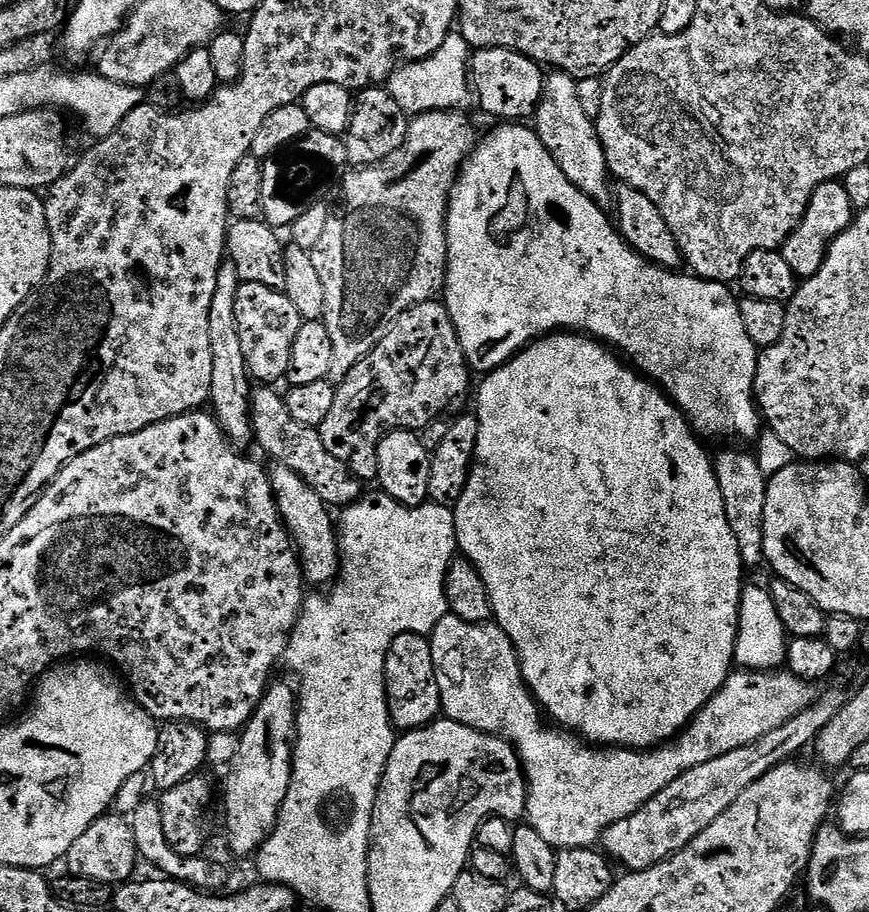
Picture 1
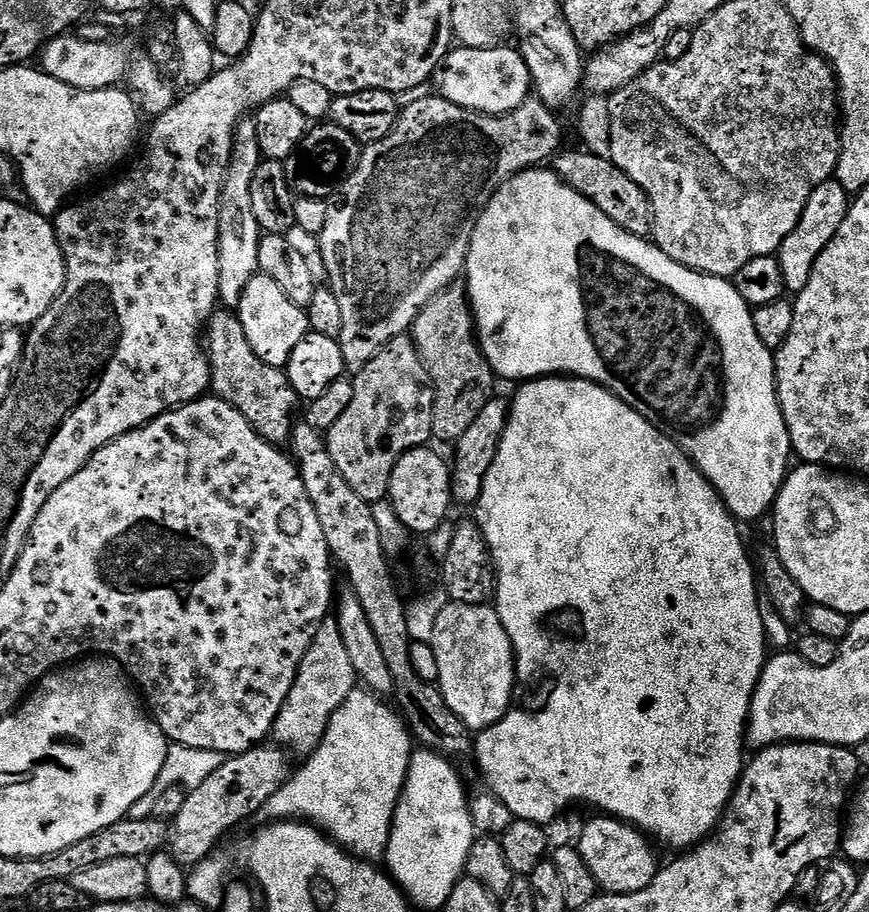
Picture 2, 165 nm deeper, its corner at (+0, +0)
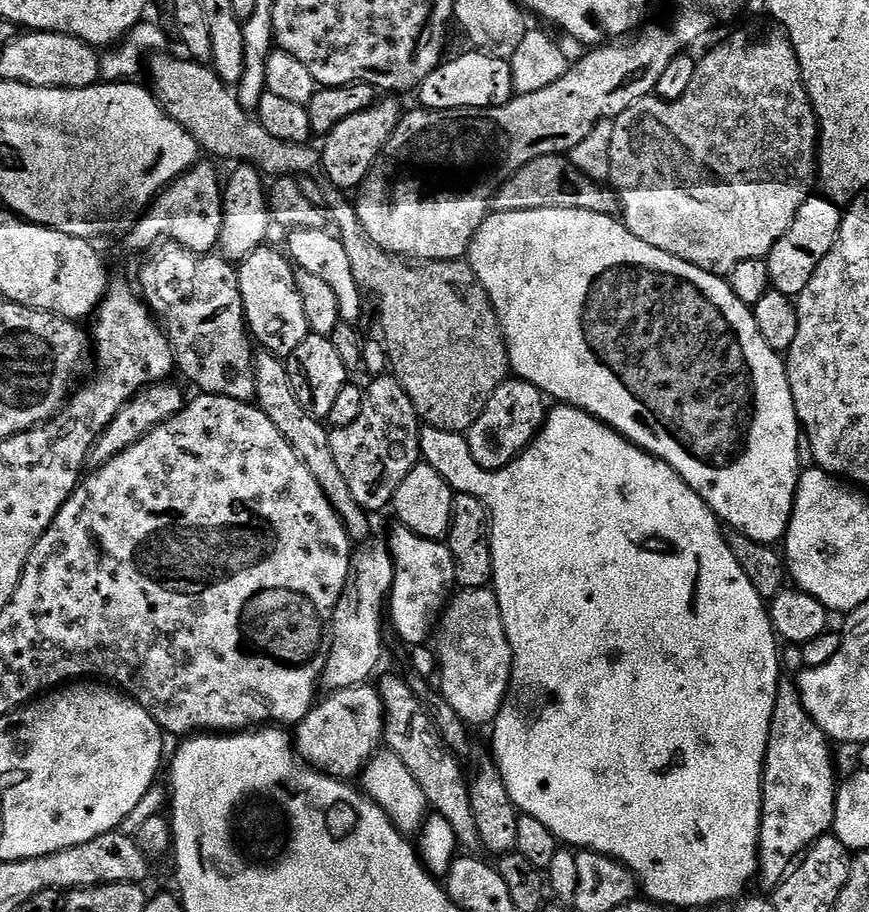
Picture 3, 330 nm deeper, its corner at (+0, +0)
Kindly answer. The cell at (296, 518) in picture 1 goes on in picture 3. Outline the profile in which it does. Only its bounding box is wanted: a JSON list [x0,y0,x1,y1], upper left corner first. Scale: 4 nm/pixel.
[376,674,470,817]

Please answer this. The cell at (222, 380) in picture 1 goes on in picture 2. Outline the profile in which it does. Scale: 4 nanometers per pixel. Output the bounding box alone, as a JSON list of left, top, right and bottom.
[218,118,262,310]

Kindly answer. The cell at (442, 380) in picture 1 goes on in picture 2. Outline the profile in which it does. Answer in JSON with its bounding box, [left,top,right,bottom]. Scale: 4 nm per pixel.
[326,335,434,505]

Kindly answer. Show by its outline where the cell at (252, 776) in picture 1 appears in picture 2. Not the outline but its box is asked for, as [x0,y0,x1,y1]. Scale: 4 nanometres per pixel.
[271,619,358,758]

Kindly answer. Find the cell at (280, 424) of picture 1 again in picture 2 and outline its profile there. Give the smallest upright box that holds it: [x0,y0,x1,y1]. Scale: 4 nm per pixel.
[206,310,298,446]

